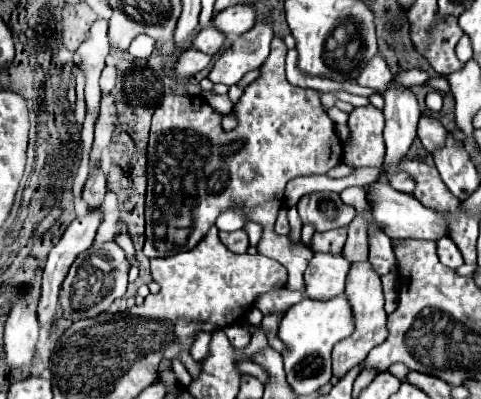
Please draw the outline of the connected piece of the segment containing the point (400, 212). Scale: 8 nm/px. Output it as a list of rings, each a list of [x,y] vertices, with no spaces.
[[[389,183],[387,187],[377,187],[377,191],[373,191],[373,219],[377,223],[385,223],[385,233],[391,239],[435,239],[437,241],[449,235],[447,215],[423,207],[421,201],[417,201],[413,195],[395,191]]]

